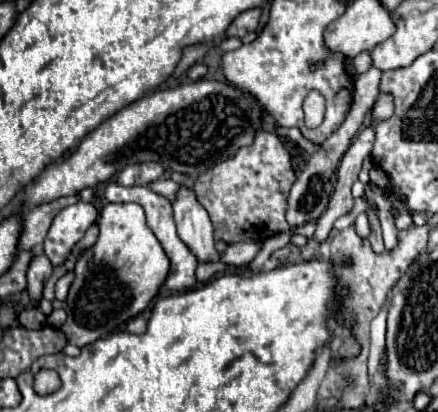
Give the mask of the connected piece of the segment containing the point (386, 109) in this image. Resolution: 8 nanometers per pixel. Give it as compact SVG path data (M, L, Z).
M380 95L378 99L376 99L376 105L374 105L374 109L372 109L372 117L376 119L376 121L380 121L380 119L386 119L386 117L390 117L390 113L394 111L394 107L390 105L390 97L386 97L386 95Z

